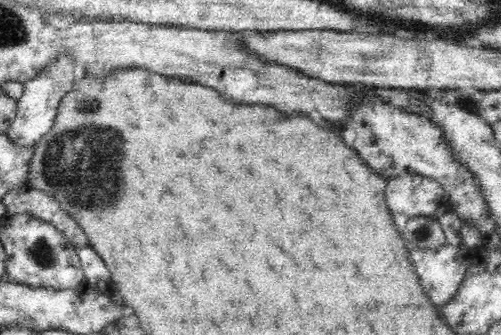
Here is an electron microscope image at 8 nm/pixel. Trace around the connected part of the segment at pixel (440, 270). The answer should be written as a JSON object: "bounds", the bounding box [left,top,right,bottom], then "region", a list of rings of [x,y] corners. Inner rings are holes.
{"bounds":[410,242,468,308],"region":[[[448,242],[437,249],[410,250],[410,262],[426,296],[440,308],[458,292],[468,268],[468,260],[460,254],[458,247]]]}

